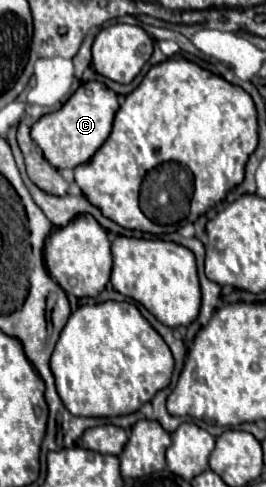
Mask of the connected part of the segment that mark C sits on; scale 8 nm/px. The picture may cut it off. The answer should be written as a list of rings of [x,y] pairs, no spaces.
[[[86,82],[82,84],[70,100],[56,112],[42,116],[32,126],[32,140],[42,148],[44,158],[56,168],[76,168],[78,164],[88,162],[94,152],[104,144],[110,136],[112,120],[118,110],[118,96],[100,82]]]

